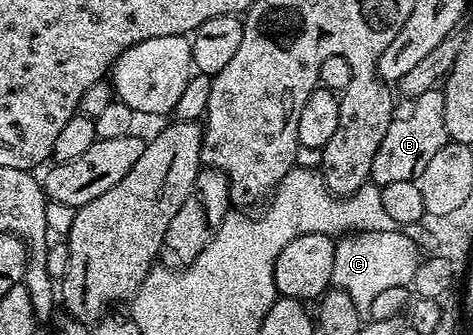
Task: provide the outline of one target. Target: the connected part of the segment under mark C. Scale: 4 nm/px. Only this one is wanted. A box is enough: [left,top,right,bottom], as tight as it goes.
[332,229,420,312]

